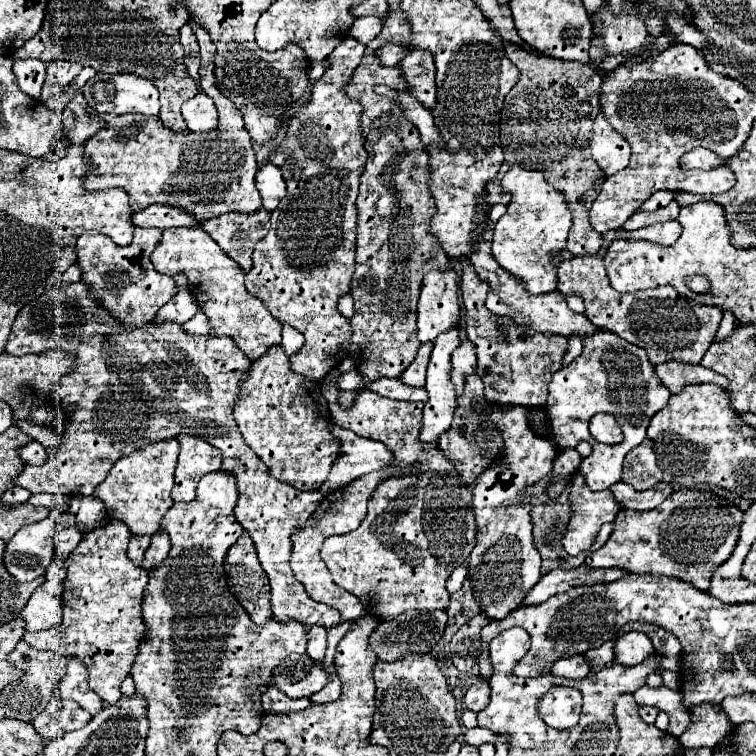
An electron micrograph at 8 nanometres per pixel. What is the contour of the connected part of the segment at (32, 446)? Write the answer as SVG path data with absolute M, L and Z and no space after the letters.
M30 440L28 444L24 444L20 450L18 450L18 456L26 462L26 464L42 464L46 460L46 450L40 442L36 440Z

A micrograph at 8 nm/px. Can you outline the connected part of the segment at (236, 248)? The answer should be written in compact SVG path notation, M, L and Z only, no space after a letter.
M264 208L252 214L222 214L202 222L202 230L246 272L252 266L252 250L260 238L270 230L270 212Z

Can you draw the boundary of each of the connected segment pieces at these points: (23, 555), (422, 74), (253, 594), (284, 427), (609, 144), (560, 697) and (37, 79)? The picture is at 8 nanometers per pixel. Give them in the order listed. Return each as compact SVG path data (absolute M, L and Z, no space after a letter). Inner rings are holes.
M44 518L22 526L6 544L4 566L18 580L28 582L46 574L54 556L54 522Z
M412 50L402 62L400 62L402 78L408 84L408 90L422 106L428 110L434 110L436 106L436 66L430 52L424 50Z
M246 532L226 554L224 570L232 594L244 606L250 620L256 624L266 624L268 620L272 620L270 584L254 554L254 544L250 542L250 536Z
M272 346L250 364L240 384L234 406L236 424L246 444L262 458L272 476L300 490L318 488L340 452L340 440L330 432L330 408L318 390L318 382L292 372L282 346Z
M602 110L594 118L590 150L592 150L592 158L604 170L606 176L620 172L630 158L630 144L624 140L622 134L618 134L610 126Z
M554 686L540 702L542 720L554 728L570 728L578 724L582 694L574 688Z
M14 58L12 72L16 76L20 90L32 98L38 98L46 78L46 66L34 58Z

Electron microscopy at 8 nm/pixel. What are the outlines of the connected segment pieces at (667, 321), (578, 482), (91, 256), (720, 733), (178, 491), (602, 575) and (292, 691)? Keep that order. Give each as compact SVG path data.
M658 222L638 230L608 230L602 234L602 246L592 256L574 256L570 260L562 260L558 266L558 290L562 294L582 294L586 304L586 318L594 322L594 326L602 326L624 338L626 342L634 342L642 346L654 366L676 360L686 364L700 364L702 356L706 354L710 342L716 336L716 330L722 320L722 308L718 306L704 306L696 304L694 300L682 296L674 286L658 286L654 290L640 290L638 294L620 294L616 292L606 276L604 270L604 252L606 246L624 234L630 240L652 240L658 244L674 244L680 238L680 222Z
M580 474L572 476L570 502L574 514L562 538L562 546L570 556L578 556L594 544L600 526L612 522L620 506L610 490L592 492Z
M134 228L134 240L132 244L120 248L110 238L86 230L78 236L76 252L78 252L78 264L82 268L82 280L88 282L90 290L96 298L102 300L106 308L110 308L114 318L120 318L122 322L130 326L140 326L144 322L154 320L156 312L178 292L174 280L170 276L160 274L152 262L150 254L158 246L162 238L160 228Z
M698 706L690 714L692 724L678 738L684 748L714 748L732 730L732 722L718 710L718 706Z
M178 434L176 440L180 442L180 456L174 474L174 488L172 500L174 502L190 502L196 498L196 486L204 474L216 472L222 466L222 454L218 448L210 446L198 436Z
M580 566L574 570L552 570L548 574L544 574L540 578L540 582L524 596L522 606L536 606L546 602L548 598L566 592L572 586L580 586L580 584L598 584L598 582L610 582L610 580L618 580L626 576L626 572L622 568L588 568L588 566Z
M290 654L280 666L276 666L272 686L290 698L304 698L322 690L328 678L330 674L324 670L324 666L312 660L308 654Z

